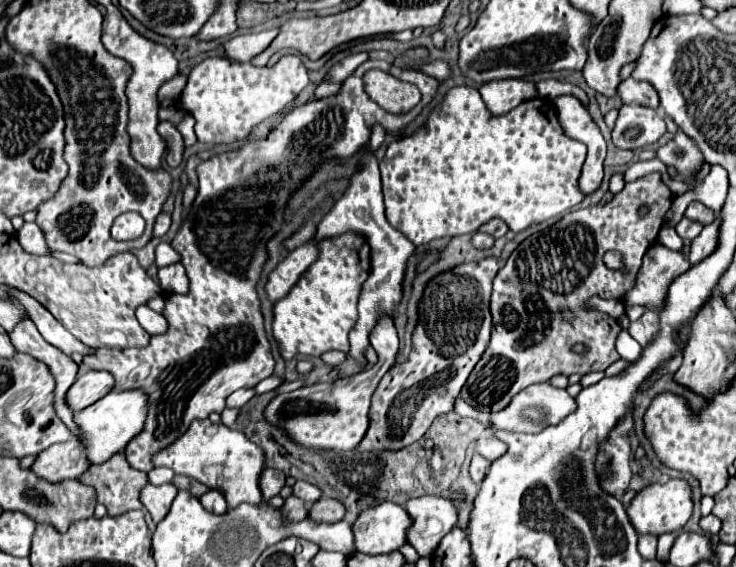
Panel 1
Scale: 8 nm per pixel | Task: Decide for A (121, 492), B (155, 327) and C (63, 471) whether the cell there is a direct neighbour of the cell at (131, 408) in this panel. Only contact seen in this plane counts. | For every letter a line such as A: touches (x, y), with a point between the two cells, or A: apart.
A: touches (107, 459)
B: apart
C: touches (84, 449)

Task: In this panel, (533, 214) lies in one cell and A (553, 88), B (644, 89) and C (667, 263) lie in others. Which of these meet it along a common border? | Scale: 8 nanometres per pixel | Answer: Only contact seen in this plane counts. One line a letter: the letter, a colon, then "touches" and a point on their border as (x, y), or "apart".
A: touches (544, 97)
B: apart
C: apart

